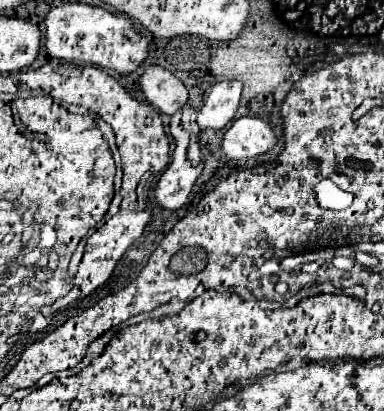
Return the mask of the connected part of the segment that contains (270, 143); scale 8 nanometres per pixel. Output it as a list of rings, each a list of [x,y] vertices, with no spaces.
[[[244,116],[232,122],[230,130],[224,136],[222,152],[232,160],[242,160],[266,154],[276,144],[278,138],[274,134],[274,128],[266,120]]]

